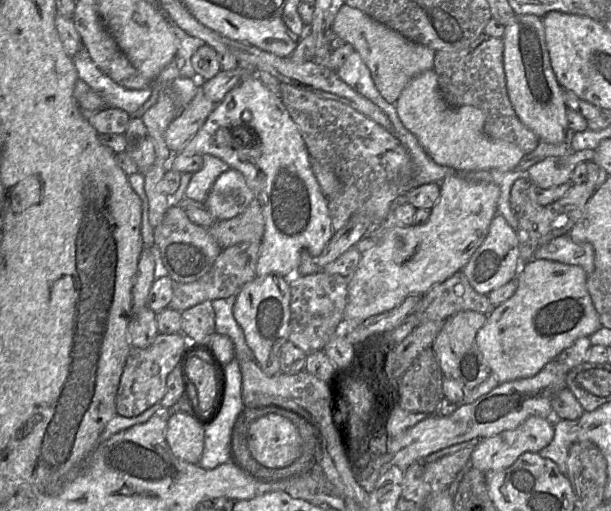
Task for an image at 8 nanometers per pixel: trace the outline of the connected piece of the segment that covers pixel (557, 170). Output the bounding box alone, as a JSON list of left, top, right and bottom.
[527,149,595,189]

